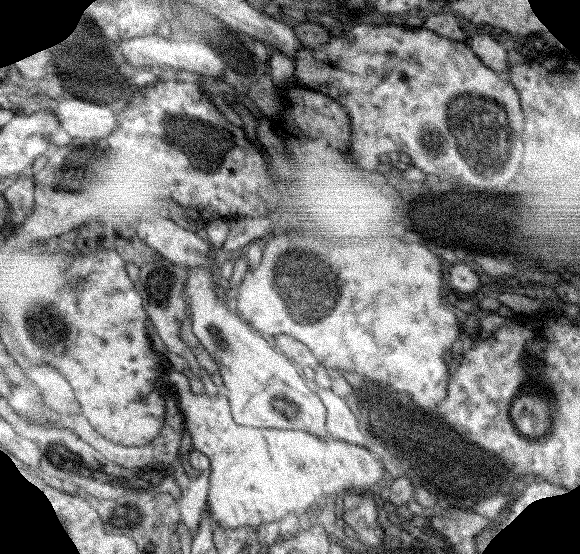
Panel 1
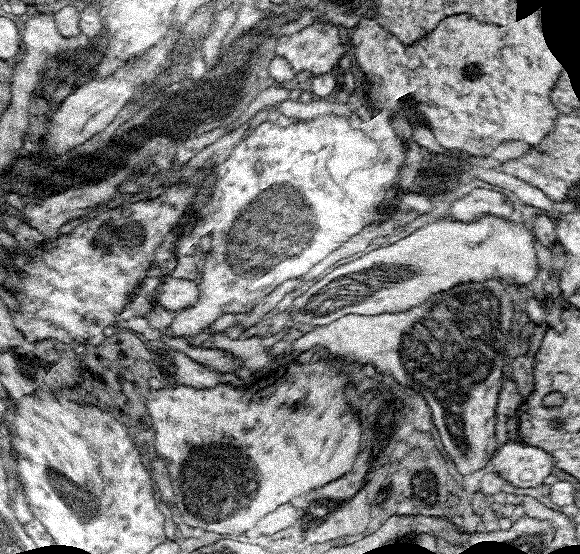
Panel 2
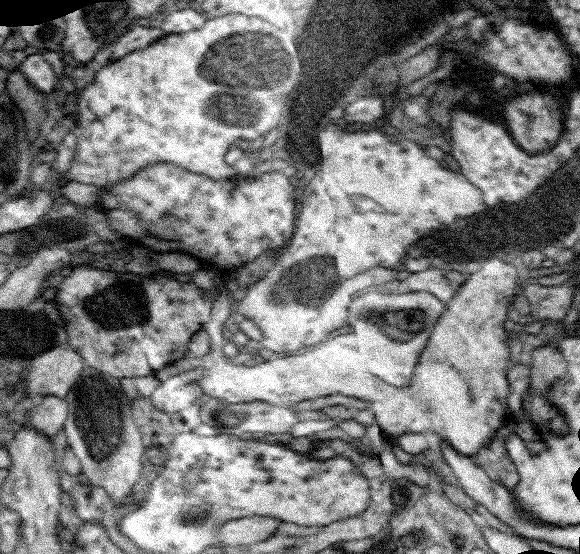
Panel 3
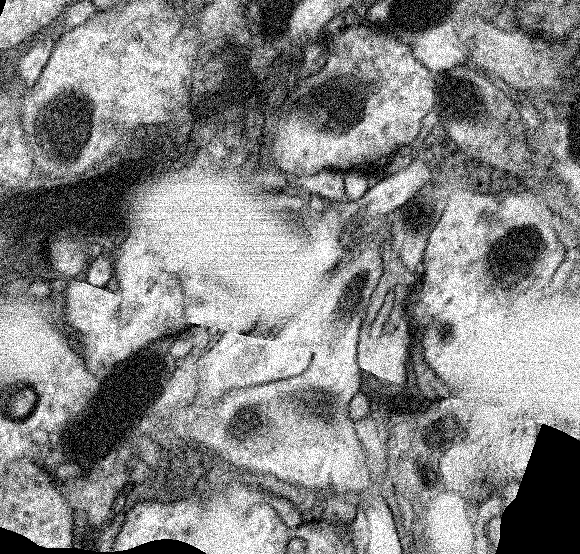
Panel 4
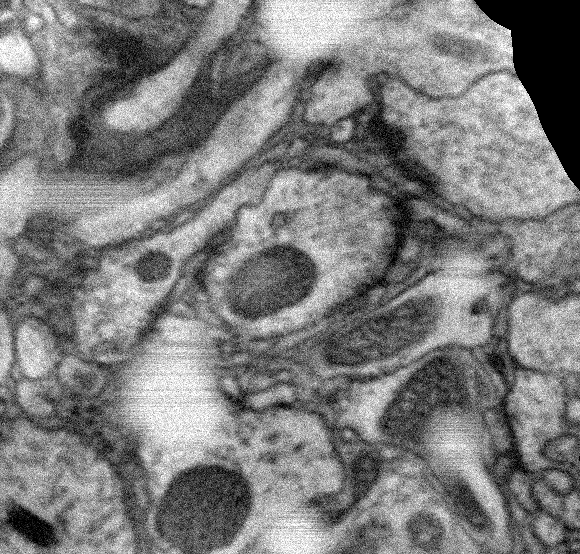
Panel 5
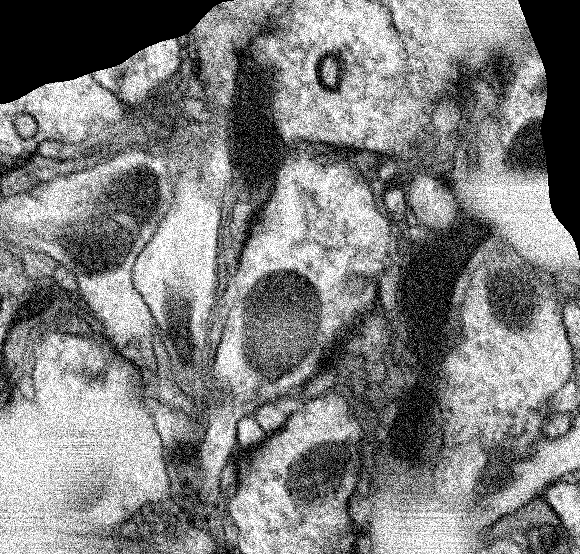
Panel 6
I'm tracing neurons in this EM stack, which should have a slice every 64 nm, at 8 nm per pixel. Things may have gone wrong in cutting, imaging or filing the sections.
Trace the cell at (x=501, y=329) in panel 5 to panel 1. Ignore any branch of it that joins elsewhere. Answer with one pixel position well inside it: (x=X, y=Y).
(x=402, y=491)

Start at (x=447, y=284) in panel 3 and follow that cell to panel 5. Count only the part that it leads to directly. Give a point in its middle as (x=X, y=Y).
(x=494, y=255)

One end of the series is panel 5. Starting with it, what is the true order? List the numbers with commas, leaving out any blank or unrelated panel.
5, 2, 6, 4, 1, 3

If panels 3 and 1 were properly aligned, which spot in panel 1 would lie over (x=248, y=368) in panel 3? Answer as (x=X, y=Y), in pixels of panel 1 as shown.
(x=219, y=289)

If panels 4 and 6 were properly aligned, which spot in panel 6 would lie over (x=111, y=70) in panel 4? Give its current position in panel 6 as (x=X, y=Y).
(x=512, y=371)

